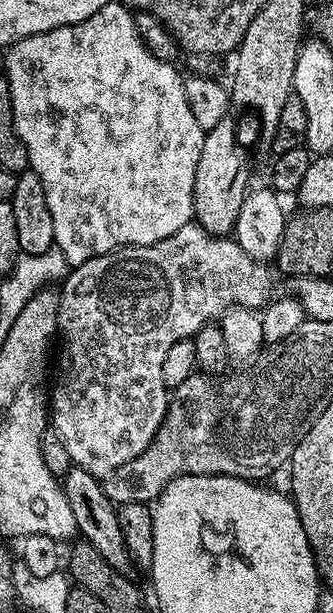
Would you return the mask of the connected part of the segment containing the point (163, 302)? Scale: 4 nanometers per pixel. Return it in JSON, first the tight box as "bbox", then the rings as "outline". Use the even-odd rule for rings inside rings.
{"bbox":[48,224,270,476],"outline":[[[191,224],[180,228],[180,232],[172,232],[164,240],[154,244],[143,246],[121,246],[119,250],[110,250],[106,254],[96,256],[84,264],[73,267],[65,275],[62,290],[60,289],[58,302],[58,329],[60,331],[60,342],[62,338],[62,371],[58,379],[53,379],[52,389],[48,394],[48,418],[52,423],[53,433],[62,437],[62,443],[68,448],[70,461],[75,467],[88,471],[95,476],[105,476],[136,460],[149,446],[155,445],[158,429],[166,418],[166,394],[168,387],[164,384],[164,359],[168,357],[168,348],[185,338],[194,338],[197,330],[202,330],[210,321],[217,319],[226,313],[231,306],[242,304],[247,301],[249,294],[262,294],[270,286],[270,274],[265,265],[252,260],[244,248],[233,237],[218,237],[207,233],[197,224]]]}

